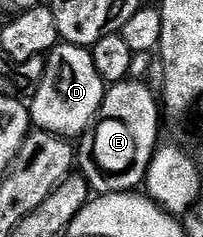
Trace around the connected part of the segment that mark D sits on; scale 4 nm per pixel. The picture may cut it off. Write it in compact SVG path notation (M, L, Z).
M62 43L54 48L49 55L45 56L46 68L44 77L38 82L38 88L34 90L29 100L30 122L37 130L47 131L53 135L61 135L63 139L77 140L77 135L82 135L91 130L92 124L98 118L98 110L106 96L108 85L96 73L96 61L92 61L89 50L77 47L71 43Z

